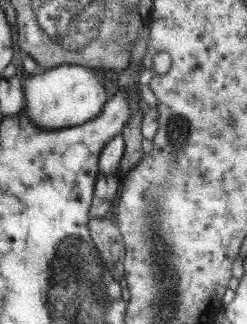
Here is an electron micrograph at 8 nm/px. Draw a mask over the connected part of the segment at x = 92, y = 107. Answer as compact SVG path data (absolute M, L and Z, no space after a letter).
M63 64L43 72L35 72L26 80L24 95L26 96L26 105L23 109L31 119L31 122L42 129L52 128L69 128L74 125L82 125L86 121L90 121L103 110L106 105L106 89L102 78L96 75L97 70L84 67L82 65Z

